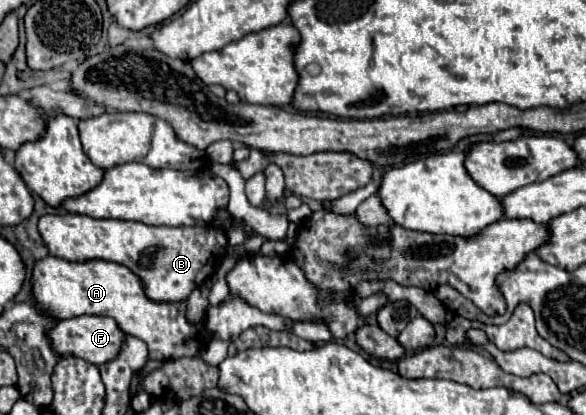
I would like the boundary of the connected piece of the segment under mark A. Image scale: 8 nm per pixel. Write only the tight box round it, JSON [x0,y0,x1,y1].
[33,257,211,361]

